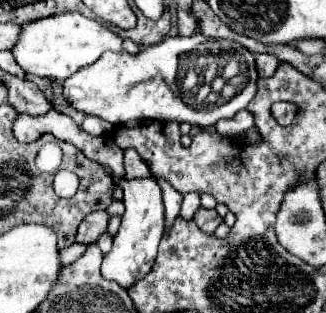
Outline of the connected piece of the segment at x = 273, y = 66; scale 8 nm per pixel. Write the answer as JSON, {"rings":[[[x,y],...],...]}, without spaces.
{"rings":[[[257,55],[257,71],[259,71],[259,77],[271,77],[279,67],[279,59],[275,55]]]}

